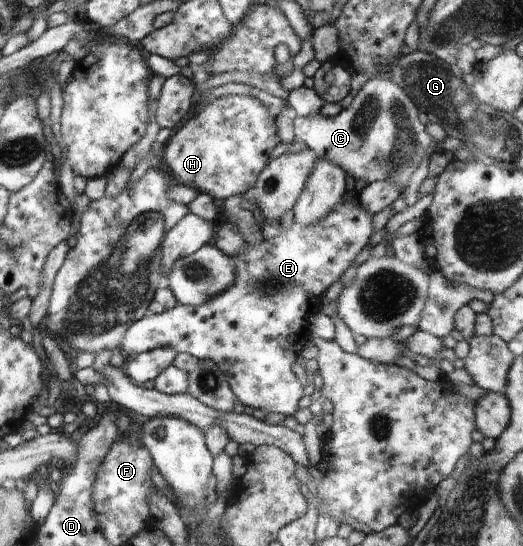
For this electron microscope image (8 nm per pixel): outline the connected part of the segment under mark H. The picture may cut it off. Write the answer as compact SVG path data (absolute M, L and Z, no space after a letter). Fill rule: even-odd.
M226 95L218 98L211 98L207 106L202 108L199 112L196 112L190 120L183 126L180 126L180 130L169 138L164 146L164 153L162 161L165 164L166 172L170 178L176 180L176 184L182 186L188 186L188 188L194 188L196 192L202 197L210 197L212 200L217 198L220 200L226 200L231 196L243 195L248 189L257 184L258 175L262 172L262 169L270 164L270 154L274 152L274 148L278 146L280 137L278 137L278 127L276 127L275 118L270 116L266 106L254 95Z

